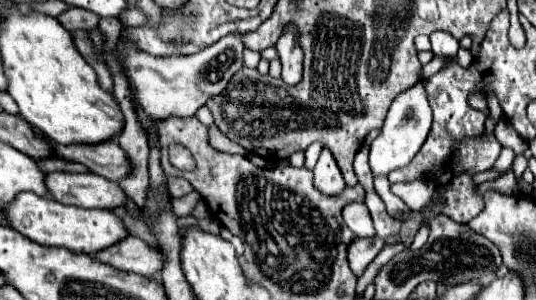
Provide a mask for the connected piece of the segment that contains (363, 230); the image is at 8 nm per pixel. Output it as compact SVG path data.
M350 202L344 206L342 210L342 218L346 222L346 226L360 238L370 238L374 236L374 226L372 226L372 218L370 212L366 208L364 202Z

